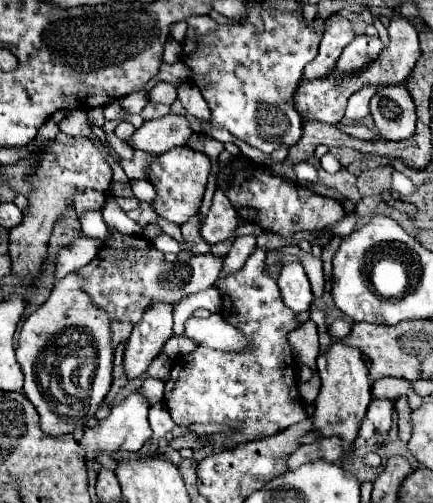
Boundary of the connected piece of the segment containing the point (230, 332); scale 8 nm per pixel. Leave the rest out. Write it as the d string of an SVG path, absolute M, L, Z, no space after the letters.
M215 313L207 319L195 319L191 317L185 323L185 337L193 339L197 345L205 345L211 349L219 349L219 351L247 351L249 349L249 341L247 337L235 329L233 325L229 325L223 315Z

